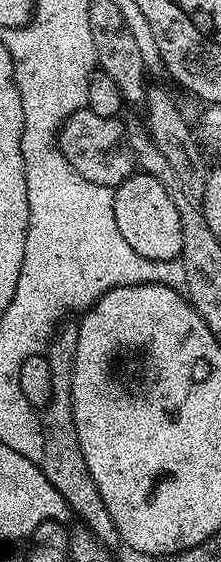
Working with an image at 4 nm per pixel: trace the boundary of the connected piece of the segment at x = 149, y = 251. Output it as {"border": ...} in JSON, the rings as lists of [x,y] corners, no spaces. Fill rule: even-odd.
{"border":[[[136,171],[125,182],[121,182],[119,187],[114,189],[115,197],[113,198],[113,214],[117,218],[117,230],[121,230],[125,242],[141,254],[141,258],[150,260],[177,260],[181,254],[181,218],[177,218],[177,206],[173,206],[173,198],[157,182],[157,178],[147,175],[146,172]]]}

